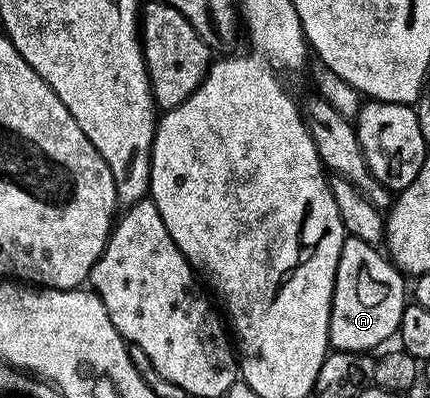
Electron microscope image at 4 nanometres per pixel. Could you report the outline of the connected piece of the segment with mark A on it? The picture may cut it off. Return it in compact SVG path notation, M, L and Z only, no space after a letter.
M347 236L346 242L340 247L340 263L336 263L336 279L334 280L334 290L332 291L332 307L330 308L330 349L340 353L370 353L377 345L385 343L389 337L393 338L398 332L398 324L402 318L402 313L408 304L408 281L402 270L397 269L394 262L378 245L364 243L364 239L356 239Z

